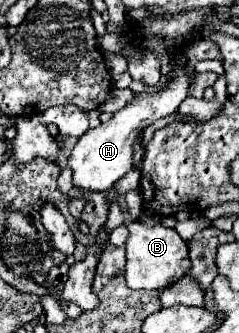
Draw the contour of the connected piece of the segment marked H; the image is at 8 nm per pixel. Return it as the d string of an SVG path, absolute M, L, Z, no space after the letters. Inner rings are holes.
M175 65L173 77L169 79L165 89L159 91L143 91L135 93L133 101L129 101L121 111L113 113L113 117L107 123L101 123L99 127L87 131L75 145L69 167L73 169L73 183L81 189L91 191L109 191L131 167L133 167L133 145L139 141L141 131L155 123L161 117L173 115L181 101L189 95L191 79L187 73L187 65Z

